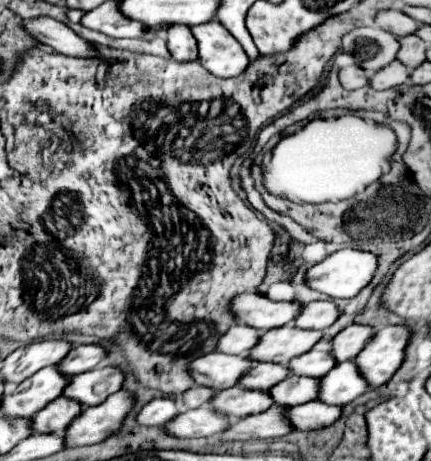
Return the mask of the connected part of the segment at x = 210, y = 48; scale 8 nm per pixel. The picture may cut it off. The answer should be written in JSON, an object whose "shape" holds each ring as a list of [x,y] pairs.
{"shape":[[[216,21],[191,26],[198,49],[200,63],[216,77],[238,77],[248,67],[248,55],[242,45],[228,33],[228,29]]]}

